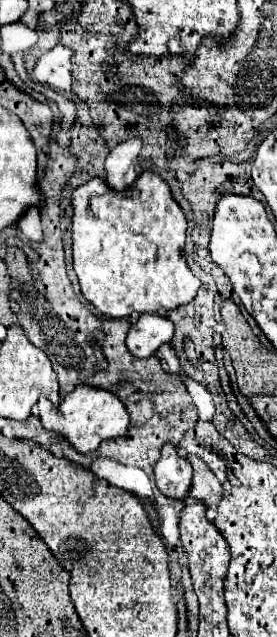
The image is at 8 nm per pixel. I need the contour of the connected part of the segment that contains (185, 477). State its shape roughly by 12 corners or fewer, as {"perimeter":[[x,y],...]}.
{"perimeter":[[166,443],[154,463],[156,487],[186,497],[192,465]]}

